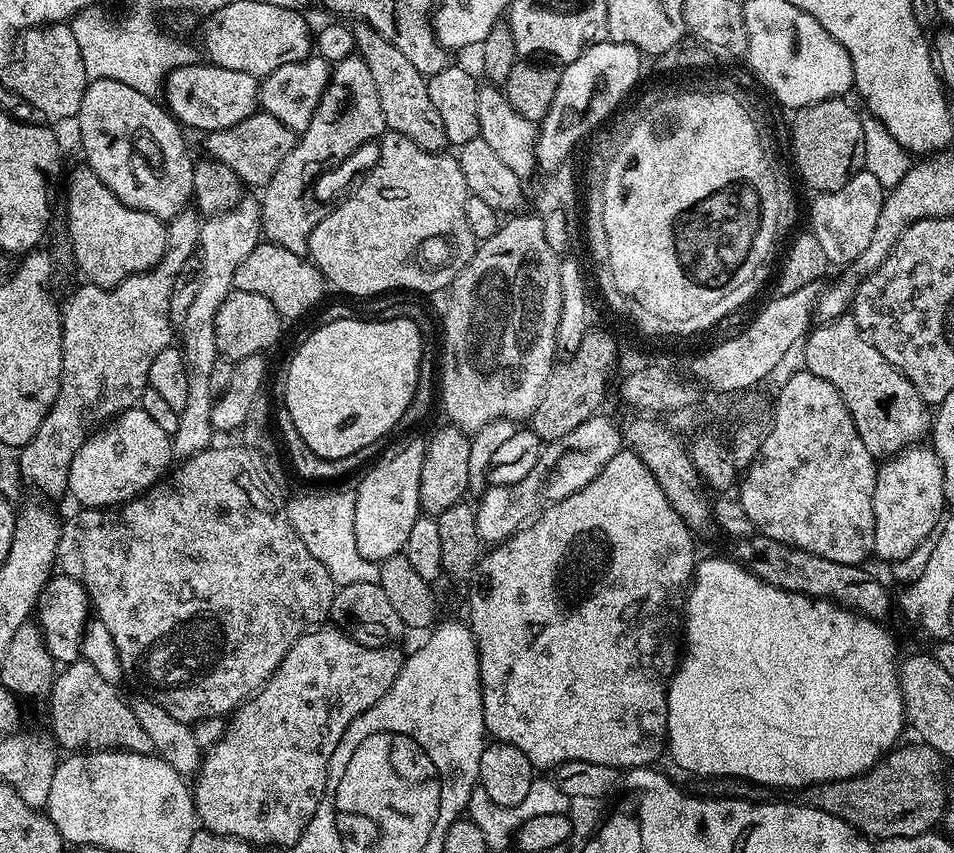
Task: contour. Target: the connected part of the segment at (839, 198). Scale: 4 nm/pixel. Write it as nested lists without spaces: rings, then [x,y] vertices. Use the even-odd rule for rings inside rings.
[[[861,170],[842,190],[822,192],[813,195],[812,200],[812,224],[810,231],[818,243],[822,245],[829,265],[847,266],[853,264],[866,250],[866,245],[874,235],[874,226],[878,226],[878,214],[882,214],[882,206],[886,189],[879,184],[874,175]]]

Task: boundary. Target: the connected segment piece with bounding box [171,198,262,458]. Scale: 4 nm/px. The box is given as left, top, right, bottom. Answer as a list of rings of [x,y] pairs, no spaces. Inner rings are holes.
[[[241,198],[230,210],[209,216],[200,225],[200,243],[198,245],[198,294],[194,294],[194,303],[186,314],[186,322],[178,325],[178,347],[186,362],[187,397],[186,406],[179,413],[178,430],[172,435],[172,451],[177,457],[187,458],[203,448],[213,447],[214,429],[212,427],[212,401],[210,373],[218,359],[218,342],[214,339],[214,318],[218,318],[218,306],[234,290],[234,274],[242,266],[242,258],[250,254],[262,242],[260,226],[260,201],[253,198]]]

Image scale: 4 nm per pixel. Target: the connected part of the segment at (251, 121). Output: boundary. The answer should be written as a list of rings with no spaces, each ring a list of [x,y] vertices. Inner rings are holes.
[[[263,110],[253,112],[250,118],[238,122],[232,128],[209,132],[203,137],[204,148],[208,151],[205,153],[211,159],[232,168],[241,184],[245,186],[268,184],[274,170],[282,166],[282,158],[290,154],[297,139],[297,133],[292,132],[282,122],[278,122],[278,118],[274,118],[269,112]]]

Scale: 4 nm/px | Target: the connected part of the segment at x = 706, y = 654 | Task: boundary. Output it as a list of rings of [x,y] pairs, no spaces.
[[[712,556],[708,560],[708,564],[704,564],[704,562],[697,563],[696,571],[692,577],[692,583],[686,593],[686,603],[682,617],[682,655],[679,657],[676,665],[676,672],[672,676],[672,680],[668,683],[667,755],[669,757],[672,755],[673,762],[682,771],[689,772],[692,776],[712,776],[711,778],[746,780],[753,786],[765,784],[768,788],[797,788],[797,790],[803,790],[812,787],[814,784],[845,780],[846,778],[860,776],[863,772],[869,772],[887,752],[897,747],[898,741],[901,739],[901,737],[899,738],[900,731],[906,728],[903,692],[900,689],[900,669],[898,667],[898,658],[896,660],[896,644],[892,641],[891,634],[883,628],[885,626],[883,623],[871,620],[869,616],[861,616],[860,613],[854,612],[852,609],[836,603],[834,600],[825,600],[819,596],[803,596],[801,592],[787,592],[778,586],[770,586],[765,580],[759,580],[754,573],[749,572],[745,565],[737,562],[735,559],[732,560],[723,560],[720,556]]]

